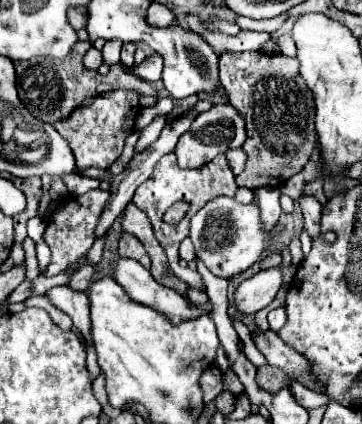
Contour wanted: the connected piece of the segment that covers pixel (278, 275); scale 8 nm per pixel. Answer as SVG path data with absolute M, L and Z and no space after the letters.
M282 266L260 270L238 286L236 306L246 314L256 314L260 308L268 306L276 298L282 284L284 284Z

